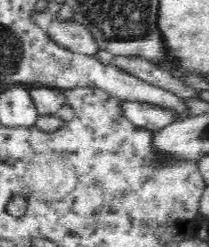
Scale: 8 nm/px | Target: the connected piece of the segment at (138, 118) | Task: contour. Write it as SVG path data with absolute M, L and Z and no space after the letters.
M122 101L119 107L121 108L122 117L126 118L133 126L146 130L148 133L176 122L174 117L165 110L141 102Z

